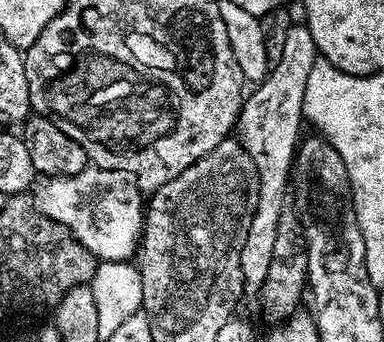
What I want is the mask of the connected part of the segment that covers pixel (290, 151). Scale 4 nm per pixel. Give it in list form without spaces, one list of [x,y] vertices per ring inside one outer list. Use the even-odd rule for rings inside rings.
[[[294,22],[286,32],[282,58],[278,65],[269,68],[268,75],[247,93],[240,109],[238,121],[238,139],[250,154],[258,170],[260,189],[258,206],[250,222],[250,234],[242,246],[242,274],[245,285],[256,290],[263,285],[270,267],[271,254],[274,251],[275,227],[278,214],[286,207],[284,191],[290,188],[290,173],[294,167],[294,153],[301,139],[300,124],[304,114],[304,95],[306,78],[310,78],[310,66],[318,58],[314,38],[310,38],[307,23]]]

